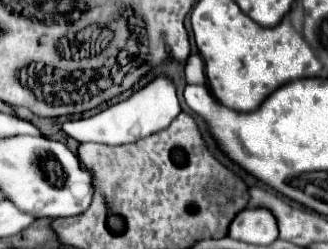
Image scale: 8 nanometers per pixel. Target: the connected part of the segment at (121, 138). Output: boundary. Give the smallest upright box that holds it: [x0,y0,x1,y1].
[63,75,181,145]

